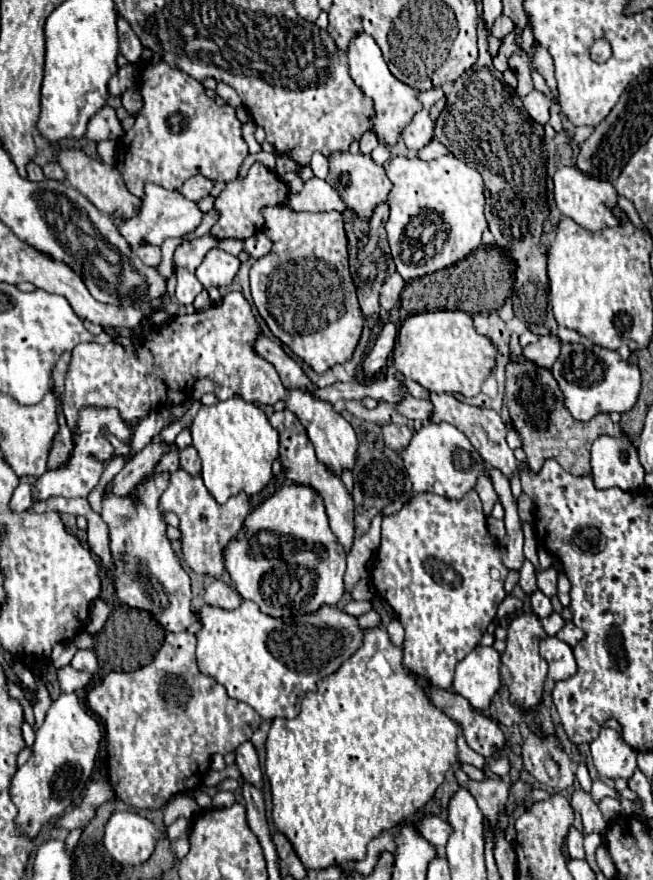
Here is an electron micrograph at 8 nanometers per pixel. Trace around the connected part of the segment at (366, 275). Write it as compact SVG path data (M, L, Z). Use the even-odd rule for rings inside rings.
M380 205L376 207L374 215L370 221L362 221L360 217L356 217L356 213L352 211L344 211L342 213L346 221L352 221L348 227L348 251L350 251L350 275L352 281L356 285L356 293L358 293L358 301L360 301L360 309L364 313L364 317L374 317L376 321L380 321L380 303L378 303L378 293L380 287L384 283L384 279L388 277L388 259L390 259L390 251L388 251L388 241L386 241L386 231L384 231L384 221L388 219L388 205Z

